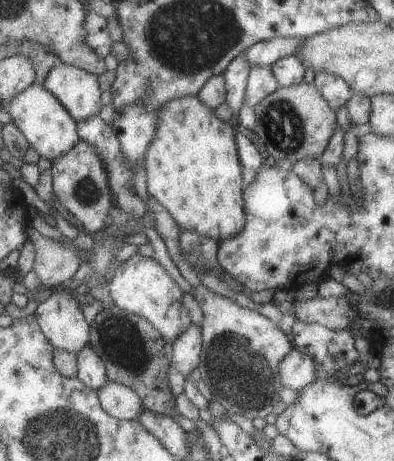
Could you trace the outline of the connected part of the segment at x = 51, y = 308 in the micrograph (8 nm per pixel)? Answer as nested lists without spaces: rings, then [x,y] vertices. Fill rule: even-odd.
[[[55,288],[52,294],[35,309],[42,330],[50,342],[62,350],[78,354],[91,344],[92,324],[88,324],[80,300],[66,288]]]

